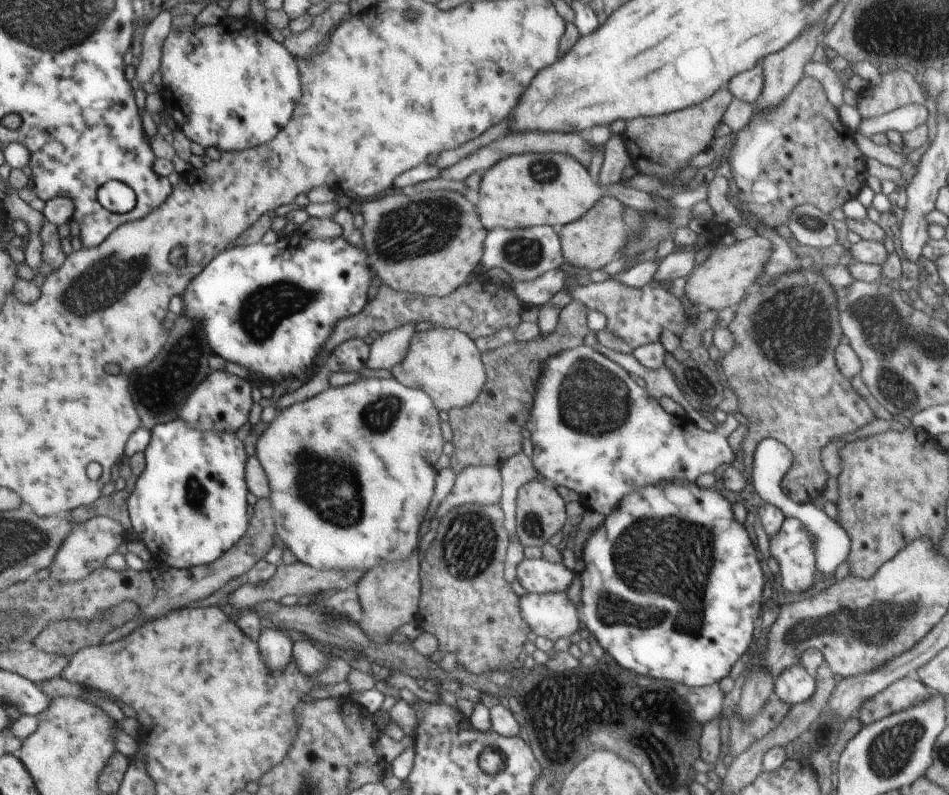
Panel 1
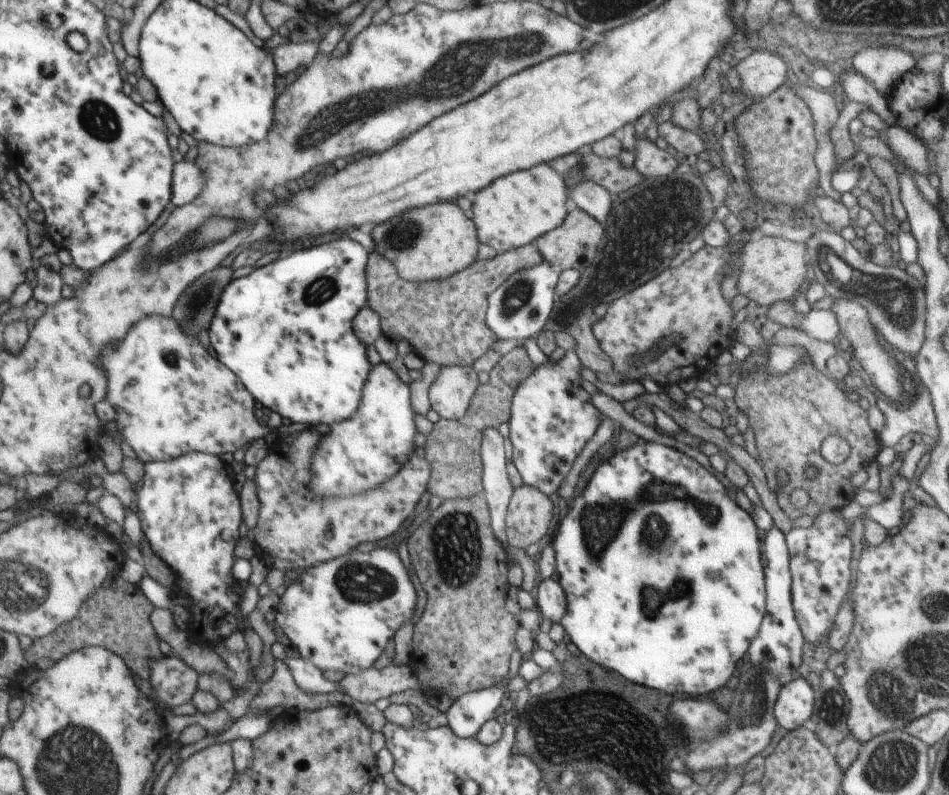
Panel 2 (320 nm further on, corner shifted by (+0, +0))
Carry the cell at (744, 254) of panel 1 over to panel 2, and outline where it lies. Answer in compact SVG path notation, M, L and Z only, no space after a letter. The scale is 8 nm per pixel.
M758 236L744 245L744 249L735 260L740 260L740 277L738 288L740 294L747 296L758 304L771 306L780 301L789 301L796 298L798 292L808 286L812 278L807 275L809 261L807 260L807 243L797 243L790 239L774 236Z

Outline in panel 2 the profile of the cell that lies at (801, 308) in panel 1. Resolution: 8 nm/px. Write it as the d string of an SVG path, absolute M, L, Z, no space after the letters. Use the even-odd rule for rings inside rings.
M766 349L752 350L746 358L743 367L752 370L753 373L743 380L740 380L735 388L735 403L738 411L746 424L751 426L754 432L754 440L760 454L765 454L761 460L767 485L772 492L777 494L777 500L781 509L787 514L790 520L800 516L811 516L816 518L822 511L841 509L852 500L854 488L850 477L861 468L868 468L882 450L883 444L879 435L868 425L868 413L863 410L858 401L850 400L846 396L850 390L844 386L836 386L830 376L828 378L819 372L809 361L808 356L796 362L795 367L785 375L774 377L762 372L759 367L766 364L768 354ZM827 436L840 436L851 446L851 453L848 458L839 465L833 465L820 455L820 445ZM793 490L805 490L811 500L804 508L795 508L788 500Z

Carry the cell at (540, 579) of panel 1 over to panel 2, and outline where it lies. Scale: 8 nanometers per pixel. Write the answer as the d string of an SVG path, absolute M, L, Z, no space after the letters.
M552 578L539 580L534 590L540 617L549 618L552 624L559 622L567 609L567 598L560 583Z

